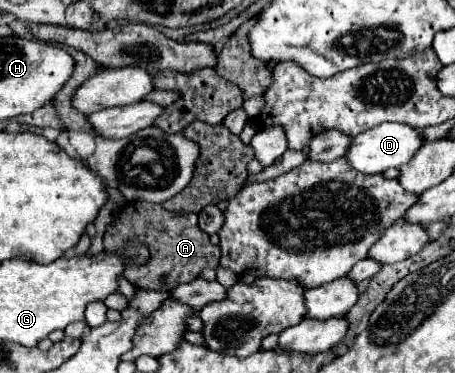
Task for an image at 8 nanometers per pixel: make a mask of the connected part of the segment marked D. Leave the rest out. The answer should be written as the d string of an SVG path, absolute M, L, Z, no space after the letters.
M382 123L370 131L364 131L362 135L356 135L346 153L346 159L360 173L384 173L390 167L402 167L410 163L410 159L418 153L422 141L424 135L416 127L402 123Z

